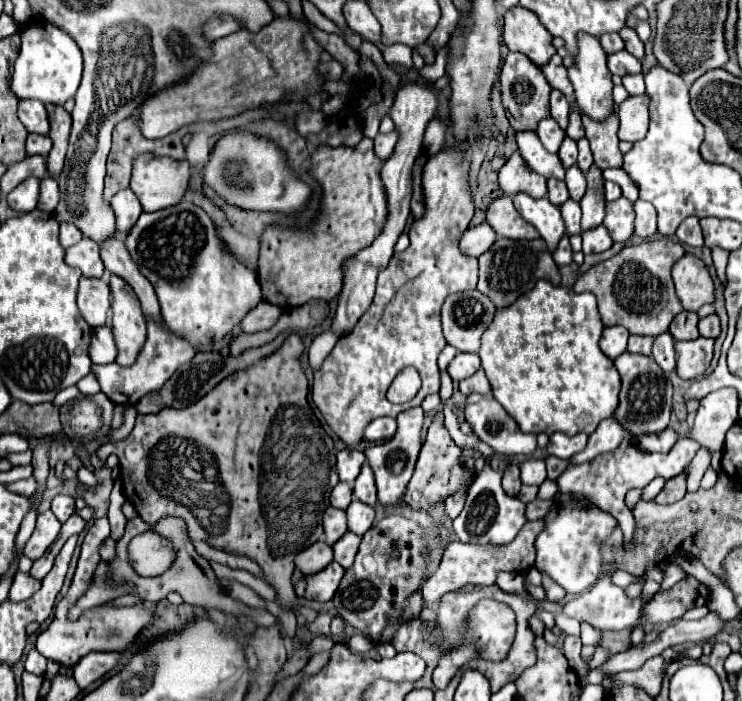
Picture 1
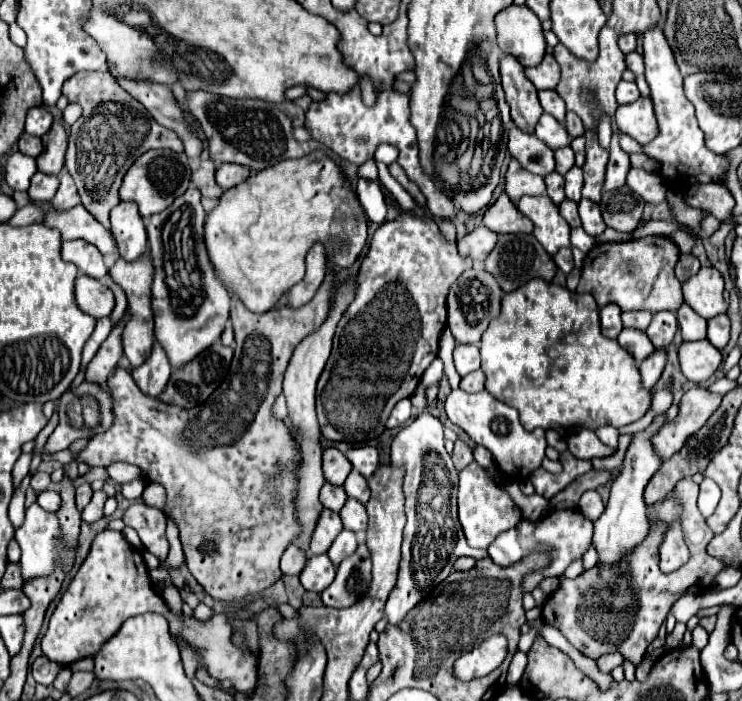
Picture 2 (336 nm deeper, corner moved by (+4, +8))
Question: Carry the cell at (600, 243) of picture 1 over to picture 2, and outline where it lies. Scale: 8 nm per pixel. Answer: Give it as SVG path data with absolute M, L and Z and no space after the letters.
M581 199L579 201L579 217L583 221L583 229L597 237L605 231L605 223L603 223L603 217L601 217L601 209L597 203L589 201L589 199Z

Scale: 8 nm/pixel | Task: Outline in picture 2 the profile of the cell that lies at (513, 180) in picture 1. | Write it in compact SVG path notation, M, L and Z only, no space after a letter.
M511 159L507 175L505 175L505 193L513 203L517 203L523 195L543 195L545 193L545 181L539 175L533 175L519 167L517 159Z

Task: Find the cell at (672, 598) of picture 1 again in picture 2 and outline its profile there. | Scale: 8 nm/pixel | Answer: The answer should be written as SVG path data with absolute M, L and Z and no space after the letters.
M683 479L671 491L671 497L677 497L683 507L681 527L687 547L691 551L691 559L673 573L663 573L659 569L659 545L661 533L667 531L663 521L651 521L647 537L631 551L629 557L613 563L603 565L581 573L575 579L559 577L559 587L547 599L547 611L543 611L543 619L549 615L549 607L553 611L553 627L557 627L567 641L577 647L583 655L591 659L599 659L605 653L619 651L625 659L633 661L635 665L647 653L647 647L657 637L659 627L663 625L671 605L687 593L689 587L701 583L701 589L709 589L713 577L725 569L725 565L707 555L705 545L711 541L711 529L707 527L703 515L697 509L697 493L699 485L691 479Z

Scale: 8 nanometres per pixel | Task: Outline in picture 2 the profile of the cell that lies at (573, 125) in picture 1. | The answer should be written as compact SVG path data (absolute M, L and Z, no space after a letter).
M567 113L567 119L565 119L565 129L571 137L581 137L585 133L585 127L581 123L581 119L575 115L575 113Z

